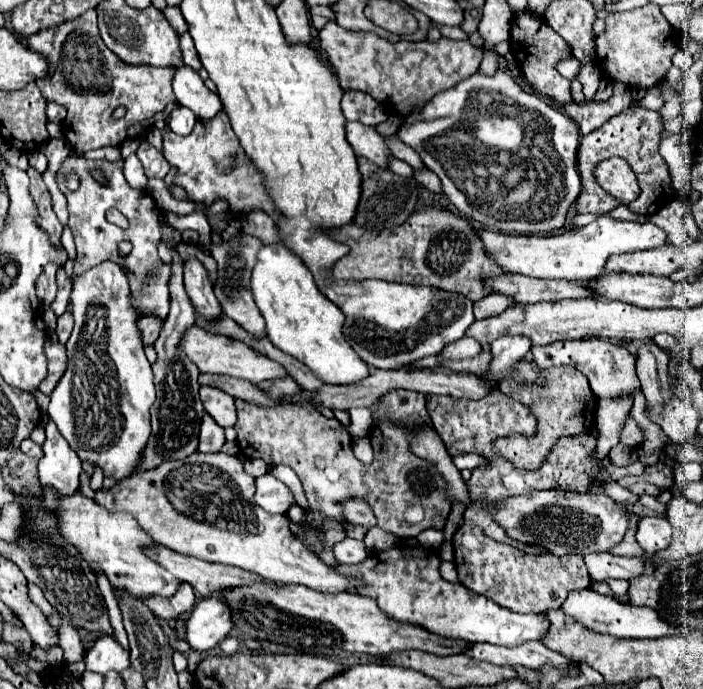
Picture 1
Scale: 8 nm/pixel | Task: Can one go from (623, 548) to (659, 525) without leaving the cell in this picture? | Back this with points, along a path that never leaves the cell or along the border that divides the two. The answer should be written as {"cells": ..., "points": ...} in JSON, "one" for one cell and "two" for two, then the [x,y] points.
{"cells":"two","points":[[638,518],[638,528],[636,529],[635,538],[637,539],[639,546],[646,553]]}

